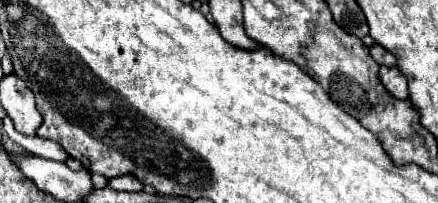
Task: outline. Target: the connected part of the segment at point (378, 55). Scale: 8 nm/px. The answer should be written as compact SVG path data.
M373 45L373 47L371 47L371 57L373 57L379 65L389 65L389 67L395 65L395 57L393 57L387 49L383 49L381 45Z

